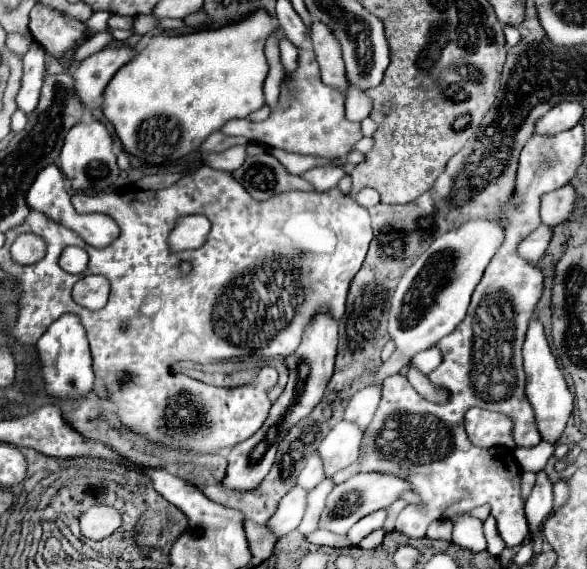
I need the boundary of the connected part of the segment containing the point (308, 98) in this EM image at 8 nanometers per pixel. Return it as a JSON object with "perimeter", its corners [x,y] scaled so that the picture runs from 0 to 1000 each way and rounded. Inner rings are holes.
{"perimeter":[[[509,86],[506,125],[479,142],[475,178],[451,213],[438,216],[424,209],[394,209],[376,230],[383,237],[417,241],[421,248],[448,251],[496,269],[547,276],[591,276],[601,265],[605,251],[618,241],[615,216],[591,213],[588,206],[581,160],[571,160],[547,142],[533,86]]]}

